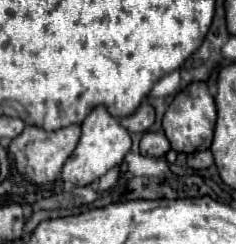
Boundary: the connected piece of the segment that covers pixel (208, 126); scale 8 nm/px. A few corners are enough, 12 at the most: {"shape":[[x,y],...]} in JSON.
{"shape":[[205,82],[183,88],[163,116],[175,152],[207,150],[215,100]]}

